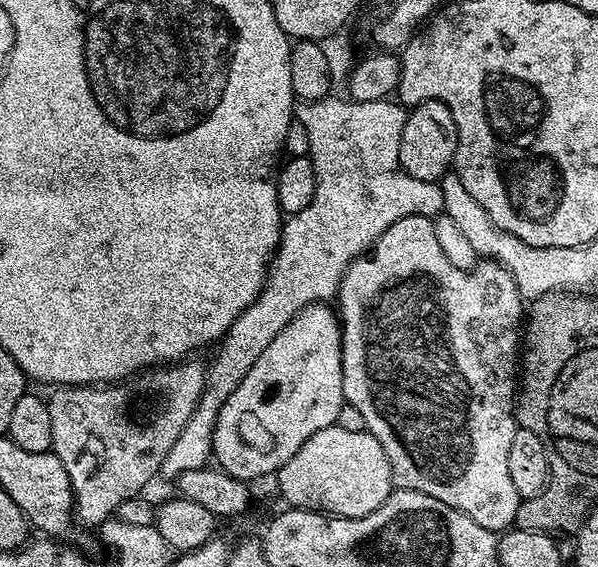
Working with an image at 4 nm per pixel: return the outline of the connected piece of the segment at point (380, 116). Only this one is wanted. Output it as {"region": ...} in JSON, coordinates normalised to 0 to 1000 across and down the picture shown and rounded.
{"region":[[[548,169],[528,180],[500,180],[492,189],[492,213],[510,219],[510,235],[517,238],[517,277],[523,289],[523,303],[530,310],[530,339],[523,339],[523,360],[517,360],[517,367],[510,367],[510,374],[485,379],[472,393],[467,434],[460,441],[460,453],[455,455],[453,467],[446,471],[446,492],[440,497],[436,515],[431,526],[423,529],[423,536],[416,536],[416,543],[410,543],[410,550],[403,550],[403,557],[396,557],[396,564],[390,564],[390,571],[380,580],[380,587],[373,591],[365,605],[363,616],[366,619],[360,624],[360,640],[344,647],[346,668],[343,670],[343,684],[336,691],[336,705],[329,713],[323,734],[316,734],[316,748],[309,748],[309,755],[303,755],[303,769],[296,769],[296,778],[289,781],[289,790],[283,790],[283,804],[276,804],[273,813],[271,841],[276,840],[284,843],[284,847],[294,847],[306,832],[336,827],[355,813],[356,755],[363,748],[363,734],[370,727],[376,705],[383,705],[383,698],[390,698],[390,684],[396,684],[396,677],[403,677],[403,670],[410,670],[410,656],[416,656],[416,649],[423,649],[423,640],[430,635],[430,628],[436,628],[436,621],[443,621],[443,614],[450,614],[450,607],[457,607],[458,596],[463,594],[463,586],[470,586],[470,578],[477,578],[477,571],[483,571],[483,564],[490,564],[490,557],[497,557],[497,550],[503,550],[510,541],[520,540],[527,533],[545,534],[548,529],[559,527],[567,508],[567,497],[574,490],[575,480],[584,473],[587,460],[592,455],[604,453],[605,448],[615,446],[620,436],[625,434],[627,425],[644,409],[644,402],[652,400],[647,395],[647,176],[600,182],[582,176],[574,169],[572,173],[560,171]]]}

